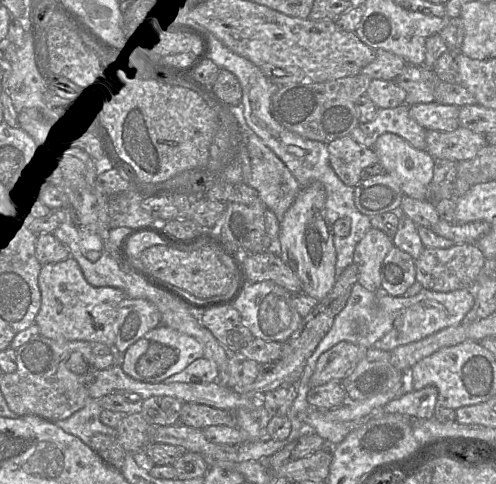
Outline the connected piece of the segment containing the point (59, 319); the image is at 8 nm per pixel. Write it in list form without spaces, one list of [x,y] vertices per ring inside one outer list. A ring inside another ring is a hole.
[[[71,256],[42,265],[38,285],[41,305],[34,323],[39,327],[39,334],[56,341],[87,341],[114,346],[118,305],[126,297],[122,290],[91,285]]]

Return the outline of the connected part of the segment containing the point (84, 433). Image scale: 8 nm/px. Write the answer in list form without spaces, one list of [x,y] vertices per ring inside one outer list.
[[[89,397],[82,409],[75,412],[67,419],[53,422],[65,432],[78,437],[85,444],[90,446],[91,438],[95,434],[105,434],[111,437],[115,436],[116,430],[101,422],[101,412],[102,407],[100,401]]]

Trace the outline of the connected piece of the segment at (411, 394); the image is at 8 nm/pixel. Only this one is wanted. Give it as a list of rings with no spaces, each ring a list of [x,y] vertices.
[[[427,386],[420,390],[408,390],[399,397],[388,402],[383,408],[384,413],[400,413],[410,419],[434,418],[438,402],[438,389]]]

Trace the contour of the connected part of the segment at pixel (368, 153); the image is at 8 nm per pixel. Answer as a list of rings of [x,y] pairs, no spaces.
[[[350,135],[335,139],[327,146],[334,172],[345,185],[353,188],[361,181],[361,172],[379,162],[373,148],[357,143]]]

